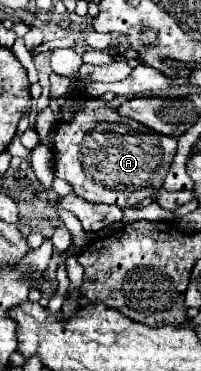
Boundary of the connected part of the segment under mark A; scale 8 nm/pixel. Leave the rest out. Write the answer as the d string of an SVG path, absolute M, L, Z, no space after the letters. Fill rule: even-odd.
M94 98L84 102L88 104L84 110L56 128L52 148L56 178L70 182L80 198L98 204L128 208L154 196L164 184L176 154L176 140L172 136L156 134L132 118L120 116L116 110L108 108L108 102Z

